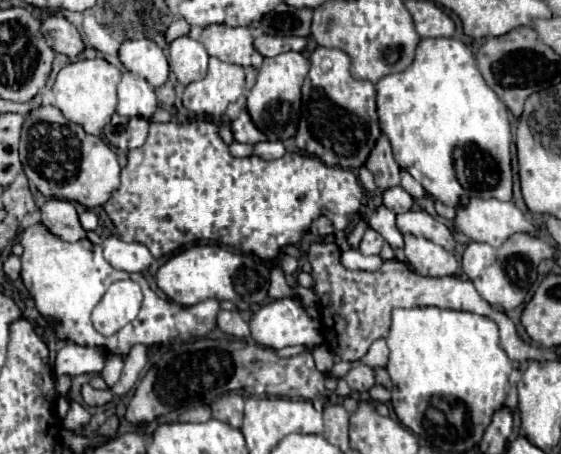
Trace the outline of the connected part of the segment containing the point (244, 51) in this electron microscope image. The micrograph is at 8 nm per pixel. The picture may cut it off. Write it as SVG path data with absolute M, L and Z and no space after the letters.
M224 24L212 26L192 26L188 32L190 38L202 42L210 56L220 58L222 62L238 64L238 66L254 66L262 64L262 56L252 46L252 32L246 26L230 28Z

